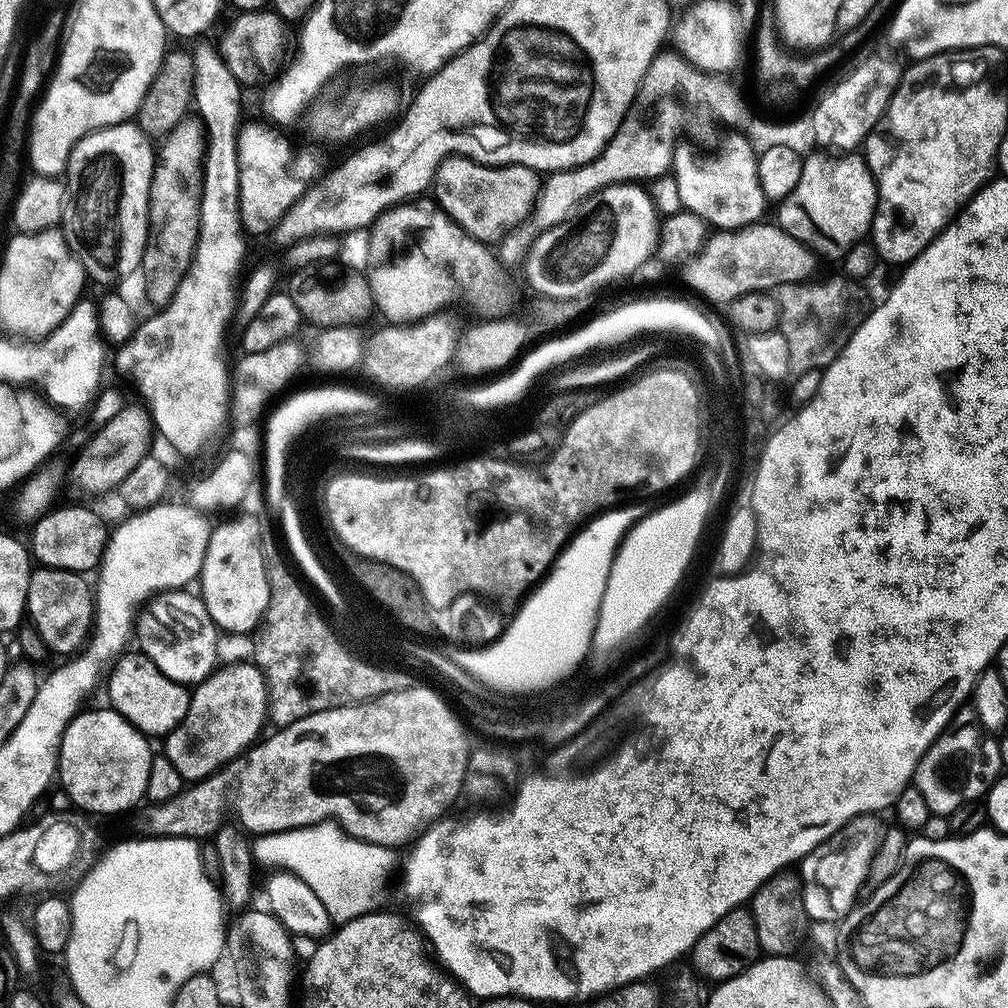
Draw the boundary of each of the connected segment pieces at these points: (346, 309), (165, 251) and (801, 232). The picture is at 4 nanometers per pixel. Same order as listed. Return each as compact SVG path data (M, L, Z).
M339 262L318 263L313 267L298 269L287 277L286 291L294 298L294 306L298 306L301 317L317 329L351 328L374 312L372 291L368 285L367 275L355 268L346 268Z
M185 118L164 137L156 152L148 195L148 241L139 267L139 271L144 272L144 292L155 306L171 302L196 253L196 243L200 237L205 149L204 125L199 119Z
M816 150L813 156L804 156L802 178L798 178L798 186L790 190L784 200L779 201L780 213L774 216L775 223L780 225L786 234L801 240L813 252L824 256L843 258L856 244L861 243L869 235L872 219L876 213L876 178L872 169L868 167L863 155L860 154L832 154L827 156L827 151Z

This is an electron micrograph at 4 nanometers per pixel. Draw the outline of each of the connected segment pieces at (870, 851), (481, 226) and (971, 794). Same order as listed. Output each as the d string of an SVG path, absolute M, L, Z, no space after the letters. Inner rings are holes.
M872 814L856 816L799 861L798 871L804 884L804 905L809 921L835 925L856 907L860 887L866 882L870 864L880 846L882 827L876 820L879 819Z
M447 156L436 168L434 199L443 208L445 214L454 222L461 224L475 240L482 240L485 244L492 246L495 245L495 240L502 239L507 232L514 231L523 220L527 221L531 217L541 183L541 173L521 164L493 166L479 164L477 160L470 160L467 156Z
M970 706L961 707L938 734L938 738L922 754L916 767L914 787L926 798L929 813L951 816L958 806L987 797L992 783L1002 775L1000 741L981 728L976 712Z

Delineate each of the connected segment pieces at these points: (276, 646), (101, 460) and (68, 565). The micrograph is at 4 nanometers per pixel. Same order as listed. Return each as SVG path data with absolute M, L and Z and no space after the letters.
M265 535L260 541L260 548L268 568L270 602L254 636L254 663L268 684L267 719L273 720L276 728L284 728L298 722L298 718L306 718L322 710L360 704L387 692L413 687L414 680L399 672L399 667L379 668L379 663L360 664L354 657L349 658L335 631L329 628L329 621L323 615L320 617L303 586L288 573L276 549L275 538Z
M129 403L124 406L118 414L115 414L114 418L102 425L100 429L93 431L91 433L92 441L77 454L76 461L72 464L72 474L84 491L108 492L111 488L112 491L119 489L126 474L130 474L130 470L134 470L134 466L138 466L138 462L142 462L142 458L149 455L151 448L148 447L152 444L152 436L154 437L152 413L148 411L147 407L136 404L130 405Z
M53 507L41 520L31 525L30 552L45 568L65 568L71 572L88 574L104 559L104 547L108 545L109 529L104 529L100 516L88 508Z

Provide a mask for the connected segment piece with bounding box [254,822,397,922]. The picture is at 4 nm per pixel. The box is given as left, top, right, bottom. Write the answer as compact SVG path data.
M335 822L307 824L288 832L260 834L254 840L257 861L269 864L269 869L293 872L326 906L333 921L343 922L377 911L384 900L388 879L396 868L397 853L386 846L368 844L349 836Z

